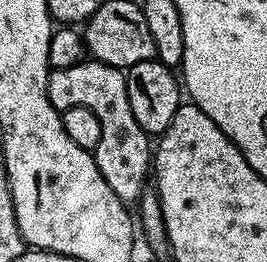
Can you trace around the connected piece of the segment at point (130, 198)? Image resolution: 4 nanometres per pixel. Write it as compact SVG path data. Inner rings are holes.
M86 61L67 69L50 70L47 89L51 105L55 105L57 111L86 107L99 117L101 136L95 149L97 168L99 173L103 173L107 185L111 185L115 197L122 199L126 205L133 205L140 200L145 174L151 171L151 139L131 113L125 81L126 72L122 68Z

